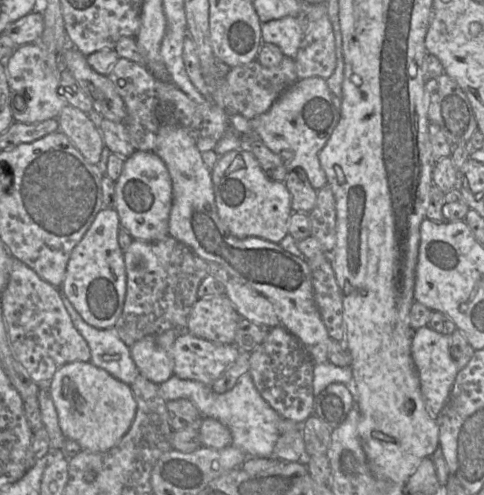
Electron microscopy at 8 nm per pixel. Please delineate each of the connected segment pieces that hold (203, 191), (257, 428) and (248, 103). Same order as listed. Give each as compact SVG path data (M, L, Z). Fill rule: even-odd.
M174 124L161 125L155 153L166 164L172 180L169 235L187 245L205 261L220 264L229 273L230 278L238 279L242 284L268 298L275 307L280 324L301 342L313 362L315 364L328 362L327 351L331 338L315 303L312 274L307 260L304 257L294 256L283 249L279 243L259 237L238 239L230 234L218 214L211 170L205 165L202 152L184 127Z
M249 371L238 379L232 389L220 394L214 392L211 385L180 379L175 375L158 385L158 393L165 402L186 399L195 405L203 417L213 418L224 424L231 432L231 444L248 457L272 458L274 446L280 436L277 424L282 418L260 395Z
M284 56L282 61L274 67L262 66L257 59L245 65L232 67L225 78L237 99L236 108L233 111L247 119L268 111L276 99L298 80L294 59L288 56Z

